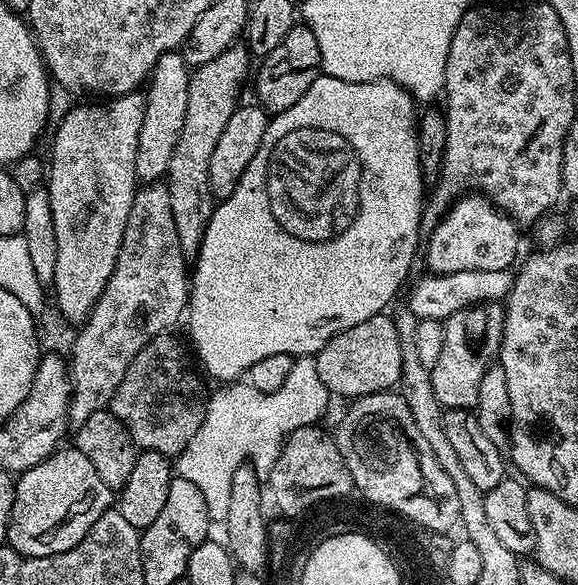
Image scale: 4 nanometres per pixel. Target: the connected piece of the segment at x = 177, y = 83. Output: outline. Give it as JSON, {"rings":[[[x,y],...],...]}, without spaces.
{"rings":[[[178,50],[167,51],[155,63],[146,84],[145,102],[141,133],[137,137],[137,157],[135,158],[135,177],[140,184],[146,185],[162,180],[169,169],[173,149],[181,137],[185,125],[187,108],[187,81],[189,68]]]}

